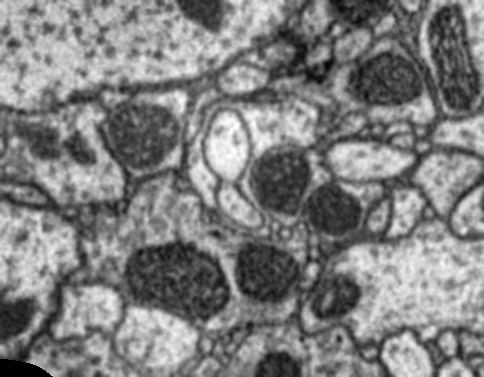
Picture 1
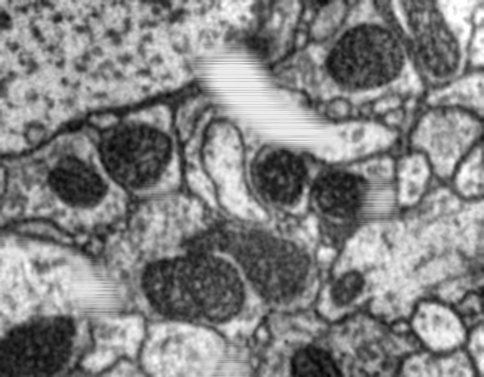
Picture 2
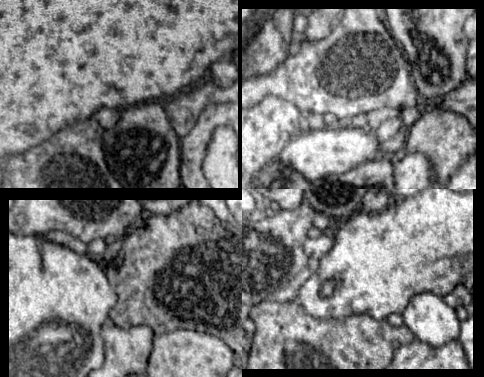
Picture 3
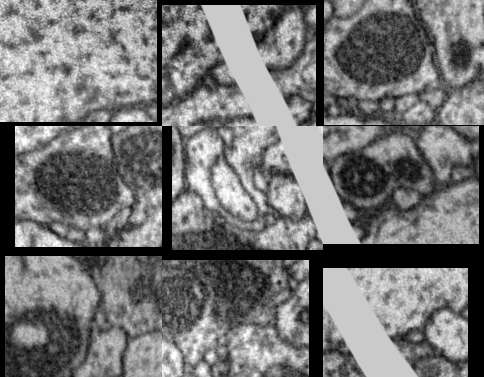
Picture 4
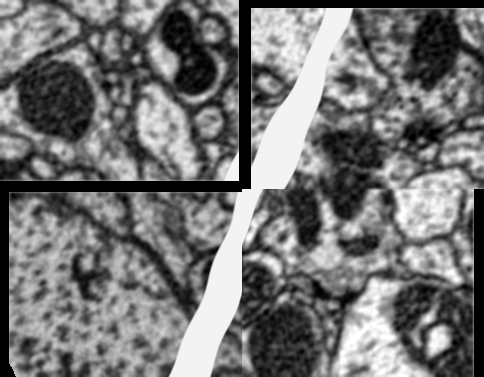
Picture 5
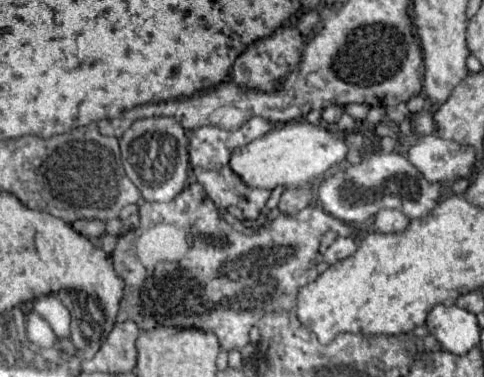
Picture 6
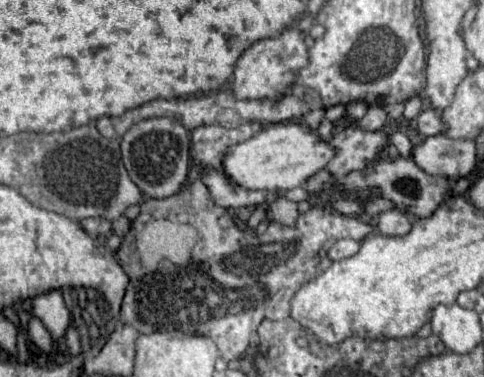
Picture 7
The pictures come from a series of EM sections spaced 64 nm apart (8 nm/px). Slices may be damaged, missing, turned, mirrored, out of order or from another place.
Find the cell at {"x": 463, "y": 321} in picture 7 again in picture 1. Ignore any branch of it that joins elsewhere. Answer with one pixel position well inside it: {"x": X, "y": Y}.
{"x": 402, "y": 355}

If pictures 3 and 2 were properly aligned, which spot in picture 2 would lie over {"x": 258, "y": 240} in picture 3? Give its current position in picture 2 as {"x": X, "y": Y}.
{"x": 269, "y": 248}

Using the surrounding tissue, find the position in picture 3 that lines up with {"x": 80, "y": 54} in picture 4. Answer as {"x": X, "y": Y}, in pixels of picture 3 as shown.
{"x": 96, "y": 50}

